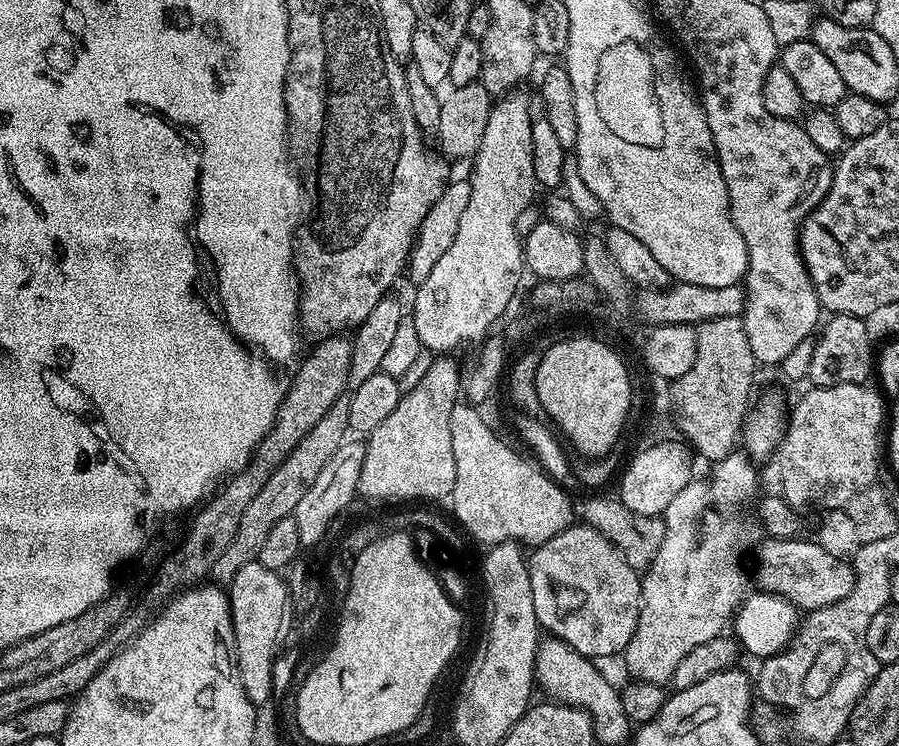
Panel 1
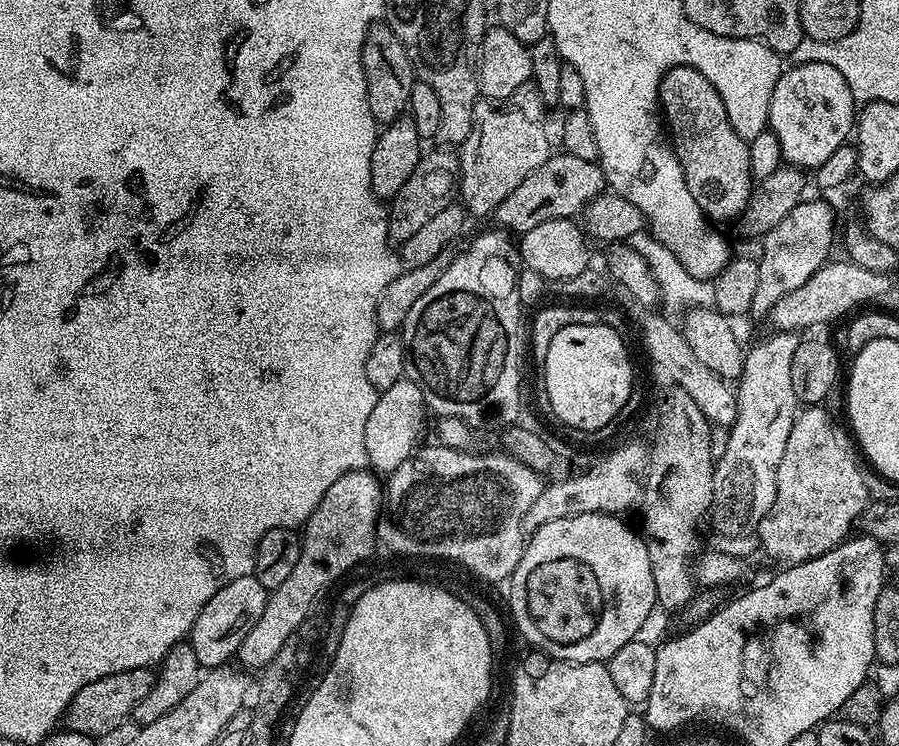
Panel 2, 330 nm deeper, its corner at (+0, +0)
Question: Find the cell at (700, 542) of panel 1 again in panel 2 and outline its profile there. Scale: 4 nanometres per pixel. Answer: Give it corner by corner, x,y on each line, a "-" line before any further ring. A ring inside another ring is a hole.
773,331
771,335
761,344
747,349
744,373
738,377
738,387
735,389
738,414
728,432
726,452
720,460
715,461
714,498
706,517
706,532
708,528
708,540
712,543
709,545
717,552
734,554
741,558
748,558
752,551
757,551
760,542
760,523
770,510
770,506
774,506
778,462
782,462
786,438
790,438
790,430
798,415
794,382
790,382
790,362
794,362
794,350
798,350
801,337
795,332

